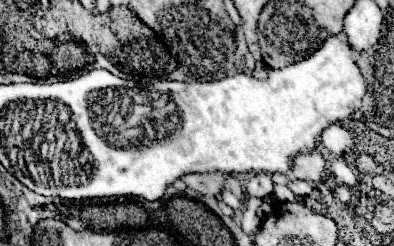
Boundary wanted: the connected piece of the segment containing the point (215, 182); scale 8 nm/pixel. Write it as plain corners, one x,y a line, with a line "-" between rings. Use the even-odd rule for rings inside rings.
197,172
183,176
183,182
205,196
217,196
223,190
225,178
221,172

